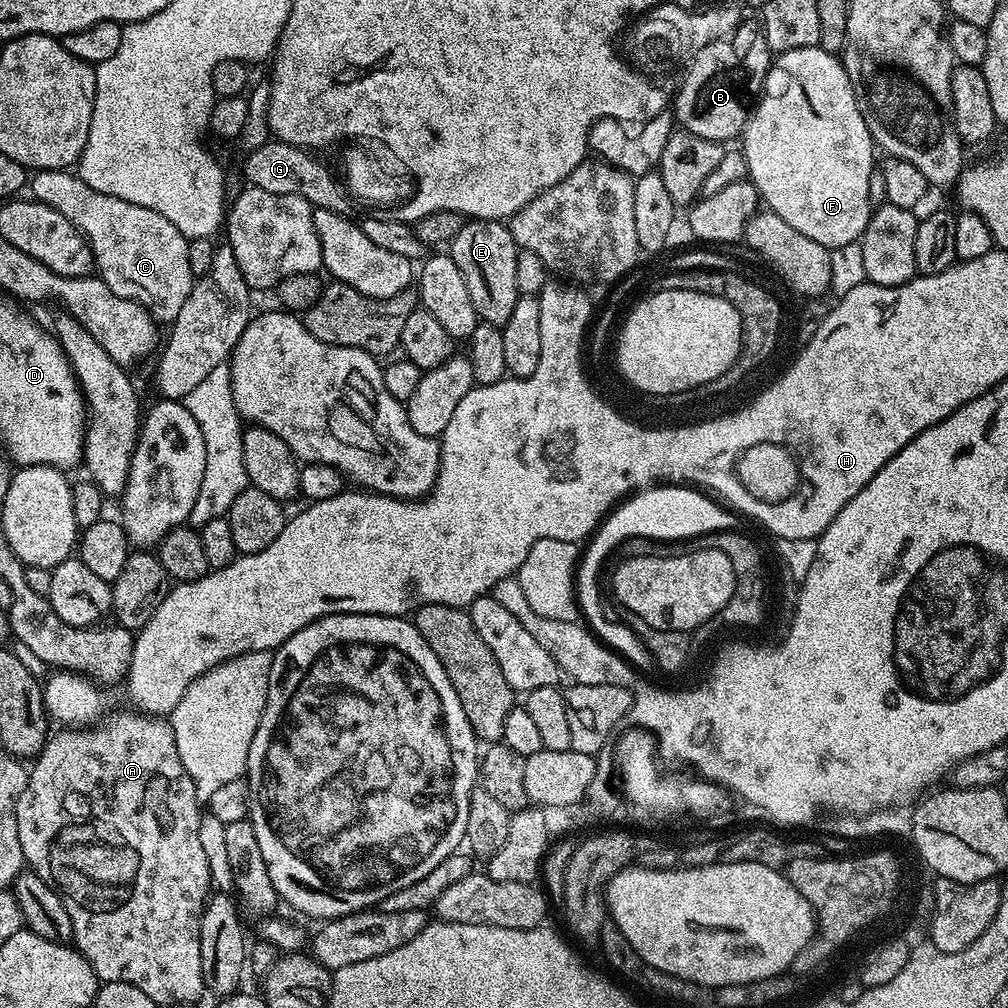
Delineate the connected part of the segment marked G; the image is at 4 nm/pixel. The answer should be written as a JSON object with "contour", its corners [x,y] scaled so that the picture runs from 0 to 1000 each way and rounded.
{"contour":[[[269,138],[260,145],[247,150],[243,156],[242,173],[249,186],[265,188],[268,192],[296,192],[308,199],[311,206],[348,211],[351,199],[345,193],[340,182],[333,183],[333,175],[321,163],[313,159],[313,154],[288,142]]]}

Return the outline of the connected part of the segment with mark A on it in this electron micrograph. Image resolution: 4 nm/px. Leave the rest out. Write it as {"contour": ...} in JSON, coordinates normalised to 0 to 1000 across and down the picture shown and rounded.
{"contour":[[[138,704],[115,706],[111,711],[100,713],[90,720],[75,720],[70,724],[49,729],[48,736],[35,751],[28,767],[26,784],[16,794],[16,814],[18,815],[18,835],[22,835],[22,847],[27,860],[35,865],[42,875],[55,881],[60,889],[65,907],[69,907],[69,919],[73,919],[71,937],[75,943],[87,951],[95,964],[96,973],[125,974],[137,978],[145,990],[157,998],[163,996],[190,996],[204,988],[200,966],[200,947],[197,941],[197,913],[205,896],[208,882],[208,859],[204,859],[204,846],[196,832],[196,819],[200,809],[200,795],[194,790],[192,776],[177,752],[177,736],[173,736],[173,724],[166,713],[149,710]]]}

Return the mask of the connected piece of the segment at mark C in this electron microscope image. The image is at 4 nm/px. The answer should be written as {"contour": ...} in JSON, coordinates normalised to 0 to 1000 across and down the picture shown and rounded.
{"contour":[[[39,168],[31,174],[28,187],[33,197],[58,208],[82,231],[90,244],[96,273],[113,292],[136,299],[158,320],[169,321],[176,315],[185,296],[189,292],[194,275],[188,268],[187,238],[175,224],[153,208],[113,196],[112,193],[98,191],[85,181],[81,181],[76,172],[66,168]]]}

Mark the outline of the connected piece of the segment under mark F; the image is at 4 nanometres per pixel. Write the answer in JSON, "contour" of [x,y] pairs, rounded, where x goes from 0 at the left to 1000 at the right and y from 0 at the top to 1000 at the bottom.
{"contour":[[[809,48],[775,52],[766,61],[758,78],[757,94],[749,100],[736,132],[736,150],[745,179],[761,209],[772,212],[812,244],[826,247],[850,241],[856,234],[867,207],[863,202],[863,171],[867,166],[867,142],[851,109],[843,77],[832,55]]]}

